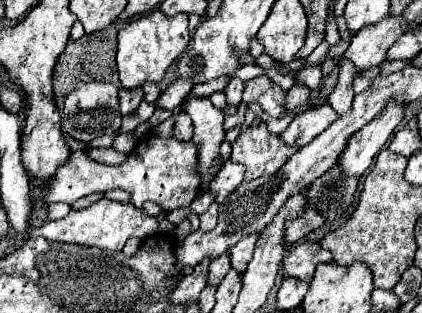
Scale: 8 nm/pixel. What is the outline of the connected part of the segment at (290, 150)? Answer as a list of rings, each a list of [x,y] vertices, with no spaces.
[[[261,121],[237,137],[233,143],[231,161],[245,165],[245,181],[253,181],[261,175],[273,175],[279,171],[297,149],[299,147],[283,143],[283,139],[279,139],[279,135],[273,135],[267,129],[267,123]]]

